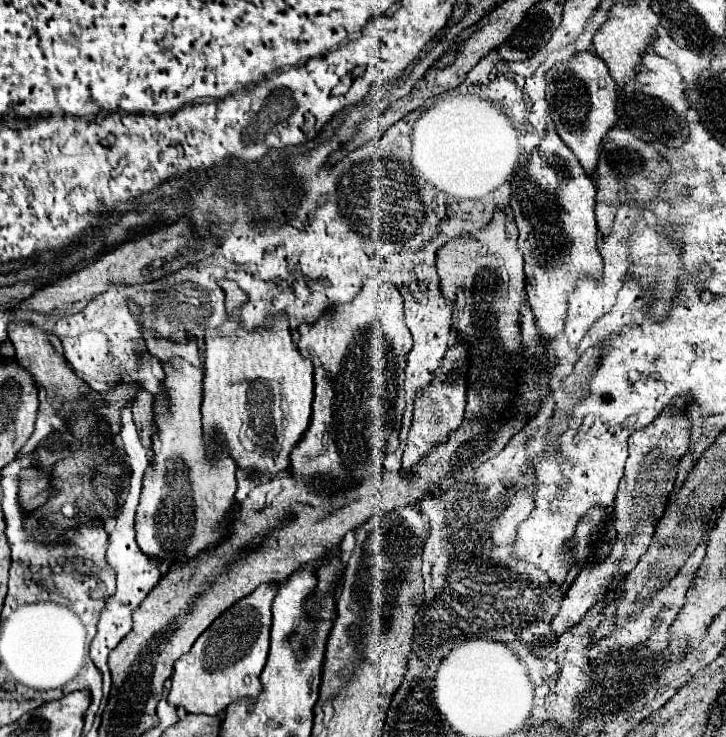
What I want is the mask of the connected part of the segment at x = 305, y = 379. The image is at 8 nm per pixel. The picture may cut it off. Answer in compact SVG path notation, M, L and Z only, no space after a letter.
M229 279L217 283L225 293L227 319L217 329L207 329L205 335L205 381L203 381L205 389L203 389L201 413L203 413L203 429L207 441L215 433L221 433L227 441L229 455L235 459L237 467L245 471L245 475L249 475L251 469L257 469L263 475L273 471L285 471L289 467L291 449L303 437L311 421L313 365L309 359L305 359L299 353L285 313L271 315L271 319L267 319L263 329L253 329L253 331L245 329L241 321L241 307L249 301L245 291Z

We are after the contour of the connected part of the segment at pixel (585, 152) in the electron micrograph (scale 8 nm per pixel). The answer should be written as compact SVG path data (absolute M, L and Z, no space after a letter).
M583 51L575 53L569 61L555 63L547 73L547 101L551 107L553 127L563 139L563 143L577 155L579 163L593 177L601 141L607 131L615 125L615 81L609 75L607 65L595 53Z

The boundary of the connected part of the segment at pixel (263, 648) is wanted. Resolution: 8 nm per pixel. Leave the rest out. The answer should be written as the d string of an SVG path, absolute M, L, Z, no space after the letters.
M275 583L257 587L249 597L231 605L211 627L199 635L187 655L183 655L171 675L169 705L183 707L187 713L221 715L231 703L239 699L255 699L261 689L259 675L269 653L271 605L277 593Z

